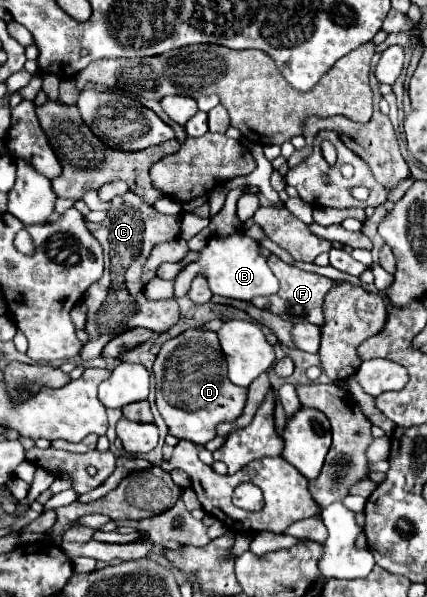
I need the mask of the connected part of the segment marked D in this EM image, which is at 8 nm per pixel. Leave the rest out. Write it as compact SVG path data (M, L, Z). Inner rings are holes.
M190 327L178 337L166 341L156 355L154 361L154 375L156 375L156 407L162 415L162 419L168 425L168 433L178 439L190 439L198 445L204 445L206 441L216 437L216 425L222 421L234 421L242 415L242 409L246 405L248 389L234 385L226 375L226 357L220 349L218 335L214 331L208 331L204 327Z

